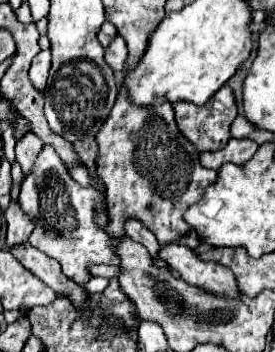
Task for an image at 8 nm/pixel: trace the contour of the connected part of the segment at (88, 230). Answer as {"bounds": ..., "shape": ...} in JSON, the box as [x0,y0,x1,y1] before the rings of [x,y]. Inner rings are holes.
{"bounds":[19,145,119,285],"shape":[[[45,145],[31,167],[31,173],[25,175],[21,183],[19,205],[35,223],[35,231],[29,237],[29,243],[35,249],[49,253],[63,267],[63,273],[79,285],[85,285],[91,279],[91,265],[119,265],[119,255],[115,253],[117,241],[113,241],[105,231],[95,225],[95,209],[99,209],[97,189],[81,187],[71,175],[65,163],[59,159],[51,145]]]}

